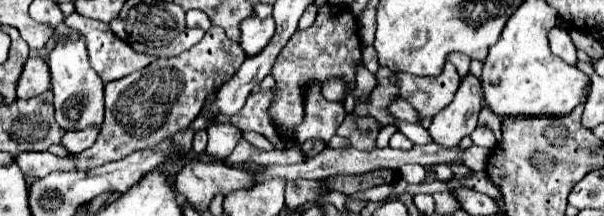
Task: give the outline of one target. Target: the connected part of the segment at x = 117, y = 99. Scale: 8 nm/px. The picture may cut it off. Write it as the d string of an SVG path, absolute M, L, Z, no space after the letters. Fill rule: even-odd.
M210 27L203 39L190 51L178 57L156 59L148 67L126 75L120 81L106 83L106 115L102 123L102 131L88 151L80 155L56 157L50 151L44 153L20 153L16 157L18 167L30 179L40 179L50 175L52 171L80 171L92 169L110 161L124 159L134 151L142 151L146 147L156 147L168 137L184 131L198 117L204 99L210 91L214 91L220 83L228 81L238 67L244 63L246 53L240 43L234 43L220 31L220 27Z

